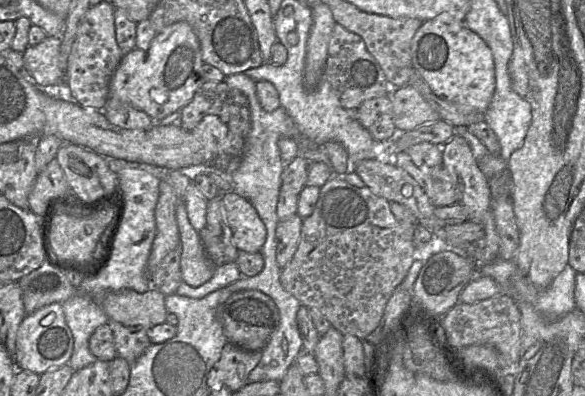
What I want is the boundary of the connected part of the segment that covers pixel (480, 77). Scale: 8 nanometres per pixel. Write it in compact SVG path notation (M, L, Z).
M446 16L424 21L412 39L411 58L415 71L437 96L455 104L487 110L496 84L492 51L464 22Z

